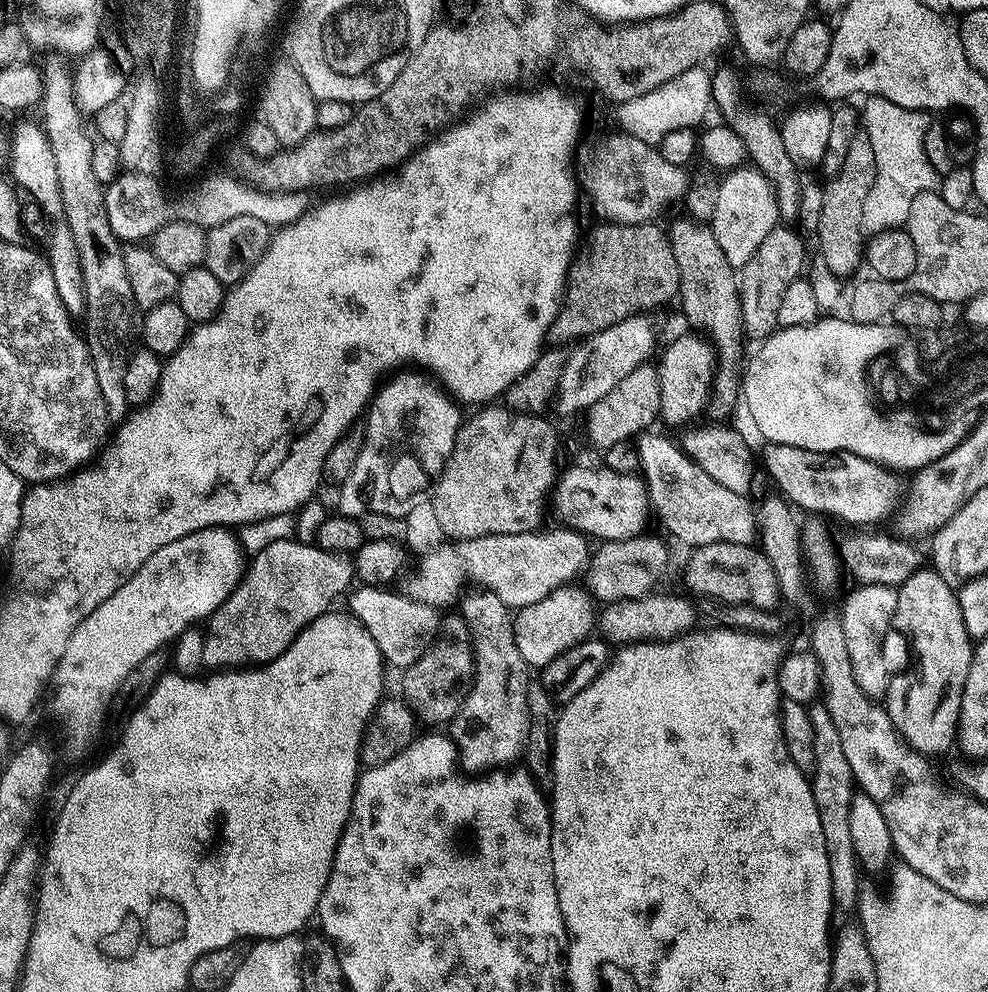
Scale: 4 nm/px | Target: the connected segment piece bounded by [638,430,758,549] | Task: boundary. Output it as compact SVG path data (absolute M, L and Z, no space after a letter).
M645 431L639 437L640 472L644 483L648 485L651 509L655 515L656 512L660 515L660 520L668 527L669 534L684 544L692 544L693 549L704 548L714 542L755 545L758 540L758 512L754 504L752 508L751 499L742 494L734 494L734 490L726 490L726 486L714 482L714 478L710 478L706 470L702 470L702 466L695 464L677 441L675 444L654 431Z

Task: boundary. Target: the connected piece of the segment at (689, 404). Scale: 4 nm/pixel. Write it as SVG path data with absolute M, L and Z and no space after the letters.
M696 334L680 336L668 344L664 353L659 353L658 371L660 378L659 419L668 424L684 424L701 411L705 411L712 390L714 375L714 350L707 339Z

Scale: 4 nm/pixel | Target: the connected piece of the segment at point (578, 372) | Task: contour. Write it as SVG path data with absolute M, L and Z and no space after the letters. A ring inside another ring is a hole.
M648 314L631 316L579 341L564 361L560 391L554 401L555 411L560 411L564 416L572 416L575 412L586 413L599 399L606 398L622 378L649 363L657 351L656 328L652 325L652 318Z

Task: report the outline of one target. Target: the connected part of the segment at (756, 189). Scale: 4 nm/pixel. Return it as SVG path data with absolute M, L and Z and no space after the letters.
M751 166L734 168L725 175L720 188L715 189L716 201L710 227L714 238L718 238L718 246L722 246L722 254L726 254L726 262L737 270L744 268L750 258L754 258L754 250L762 246L766 234L781 223L776 195L768 179Z

